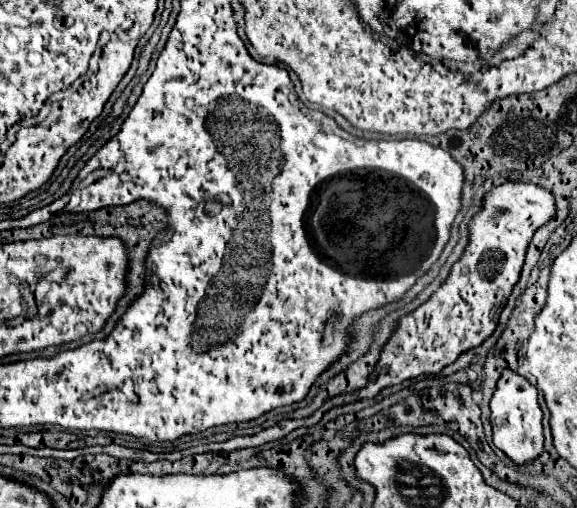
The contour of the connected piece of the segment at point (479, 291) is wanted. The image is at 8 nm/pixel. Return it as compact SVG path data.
M508 181L504 185L494 187L486 195L482 211L474 215L474 219L468 225L470 245L466 247L462 259L452 267L448 281L424 305L420 305L414 313L406 315L400 321L400 327L390 337L390 343L384 347L380 361L376 365L374 377L370 379L366 389L328 399L308 419L280 421L278 425L266 431L260 431L256 435L238 436L224 443L198 445L182 451L180 457L194 455L194 453L210 453L210 451L230 453L246 447L262 447L264 443L286 437L290 431L298 427L316 425L322 419L322 415L332 407L356 403L362 399L374 399L382 389L400 385L420 375L438 375L446 365L454 363L462 353L474 347L480 347L496 331L500 311L504 309L504 305L508 303L508 297L512 295L512 289L520 281L520 271L524 267L528 243L532 241L534 231L550 223L554 217L556 217L556 201L552 191L536 183L516 183L516 181Z

